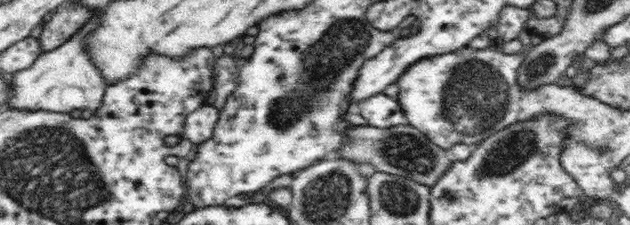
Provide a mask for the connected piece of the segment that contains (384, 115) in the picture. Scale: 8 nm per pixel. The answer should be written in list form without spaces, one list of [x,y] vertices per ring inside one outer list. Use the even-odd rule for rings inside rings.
[[[383,92],[361,101],[361,105],[357,105],[357,109],[361,116],[368,121],[368,125],[379,129],[393,128],[409,123],[399,101]]]

